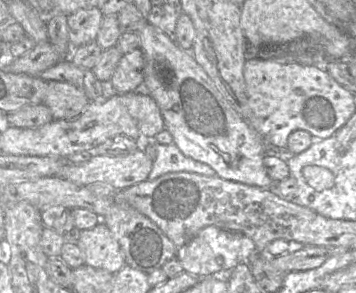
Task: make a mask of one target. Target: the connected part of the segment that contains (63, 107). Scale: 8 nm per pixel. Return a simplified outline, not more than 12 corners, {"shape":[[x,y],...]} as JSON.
{"shape":[[47,82],[43,104],[53,120],[72,118],[90,103],[72,84]]}

